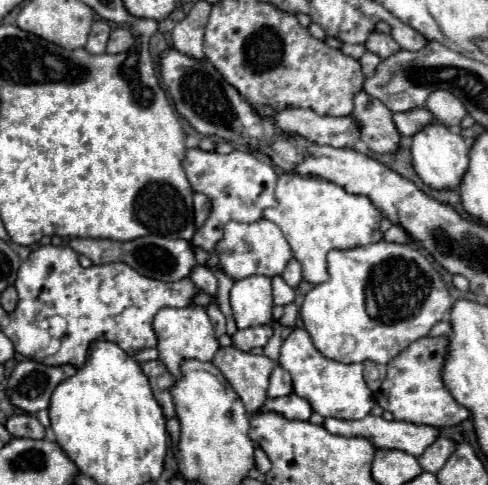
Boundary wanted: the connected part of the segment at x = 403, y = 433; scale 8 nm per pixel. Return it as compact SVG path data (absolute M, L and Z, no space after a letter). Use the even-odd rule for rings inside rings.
M372 414L362 420L324 418L324 428L340 436L362 436L376 448L402 450L412 456L420 456L438 438L438 430L432 426L416 426L402 420L388 422L382 416Z

